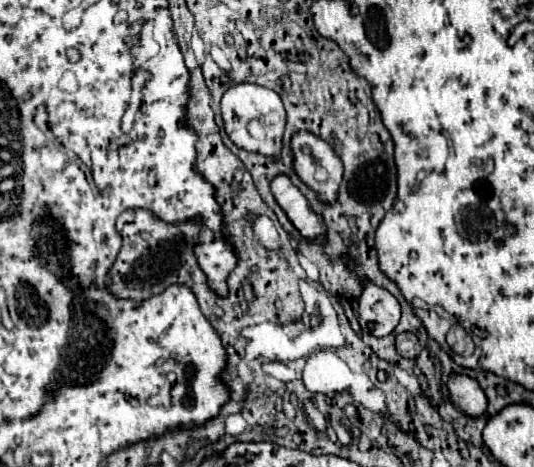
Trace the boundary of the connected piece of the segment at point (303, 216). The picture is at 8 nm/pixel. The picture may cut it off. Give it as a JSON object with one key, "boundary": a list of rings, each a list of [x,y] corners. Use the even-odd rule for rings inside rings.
{"boundary":[[[277,176],[271,184],[271,190],[275,194],[275,200],[279,202],[279,206],[285,210],[285,214],[289,216],[289,220],[295,224],[295,228],[315,240],[315,242],[322,242],[325,233],[325,224],[321,217],[315,212],[311,212],[305,196],[299,192],[299,188],[295,188],[291,184],[289,178],[285,176]]]}

